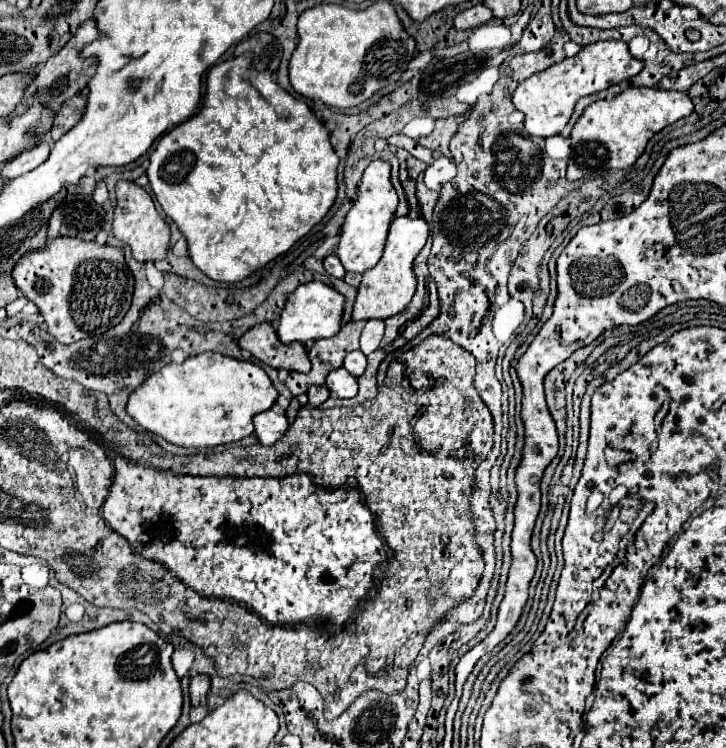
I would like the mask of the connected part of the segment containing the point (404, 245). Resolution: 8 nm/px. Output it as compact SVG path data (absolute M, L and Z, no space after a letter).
M401 216L391 222L383 258L377 262L377 266L363 272L363 280L357 288L357 300L355 300L351 318L355 318L355 320L371 320L371 318L385 320L393 314L399 314L399 310L403 310L407 306L407 302L415 294L415 284L417 284L415 272L413 272L413 260L425 246L427 236L429 236L429 226L423 218Z

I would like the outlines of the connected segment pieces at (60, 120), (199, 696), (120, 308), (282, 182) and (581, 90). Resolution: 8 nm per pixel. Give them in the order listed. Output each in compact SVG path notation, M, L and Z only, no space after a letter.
M77 94L75 98L69 98L61 110L57 112L55 120L53 120L53 128L51 128L51 138L59 140L63 134L67 134L85 114L87 108L87 96L85 94Z
M195 674L189 684L189 694L191 694L191 706L203 706L207 708L207 694L209 694L209 676L205 674Z
M59 236L51 240L45 248L21 256L13 268L13 280L15 286L23 292L23 296L29 298L39 308L49 332L63 344L103 334L115 324L119 324L127 314L133 296L133 274L123 260L123 248L107 244L99 246L97 242L85 242L81 238L67 238L67 236Z
M245 52L237 58L225 60L215 64L209 74L207 74L207 90L205 90L205 98L203 98L203 106L197 114L193 114L189 120L181 122L179 126L175 126L173 130L169 130L167 134L163 134L155 146L155 152L149 156L149 168L147 168L147 176L151 182L151 188L155 192L157 202L161 204L161 208L165 210L165 214L179 226L181 234L187 238L189 244L189 256L193 260L193 264L207 274L209 278L217 280L217 282L241 282L243 278L251 276L257 268L265 266L267 262L271 262L273 258L277 258L279 254L287 252L299 238L303 238L317 222L323 220L323 216L329 212L331 204L335 202L337 196L337 164L339 158L329 142L329 130L325 128L325 124L313 114L313 110L297 100L295 96L291 96L289 92L285 92L275 80L273 80L273 72L269 70L255 70L255 66L251 64L253 54Z
M621 40L593 42L583 46L581 52L575 54L573 58L565 58L563 62L557 62L547 70L535 72L527 80L523 80L513 92L513 104L517 110L525 114L525 130L531 136L541 136L541 138L555 136L565 128L567 120L573 114L573 106L579 98L605 90L623 80L629 80L635 74L639 74L641 68L643 62L639 62L629 54L625 42Z

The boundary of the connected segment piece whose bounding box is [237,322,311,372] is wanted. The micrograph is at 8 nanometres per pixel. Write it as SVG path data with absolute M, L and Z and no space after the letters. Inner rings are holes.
M269 322L257 324L247 330L239 340L239 348L251 352L257 360L271 368L285 368L289 372L309 372L311 362L307 358L307 350L299 342L283 344L279 342L275 328Z

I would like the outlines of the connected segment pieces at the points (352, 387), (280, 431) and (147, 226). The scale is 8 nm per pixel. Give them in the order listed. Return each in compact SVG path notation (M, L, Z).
M345 368L331 370L327 374L325 386L337 398L353 398L357 394L357 378L353 378Z
M275 410L255 414L253 424L255 424L255 436L263 446L275 444L287 432L289 426L285 414L277 414Z
M129 180L117 182L117 206L115 206L115 216L113 216L113 234L115 238L131 246L133 258L139 262L163 260L169 248L169 238L171 238L169 224L157 212L149 192Z

